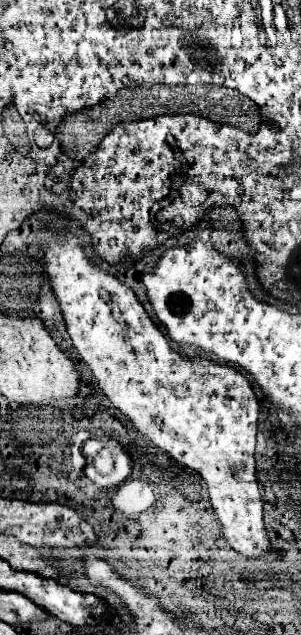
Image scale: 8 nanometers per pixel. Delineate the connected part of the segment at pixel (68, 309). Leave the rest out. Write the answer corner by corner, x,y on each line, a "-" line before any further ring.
40,229
40,239
44,239
44,263
50,275
52,289
62,307
68,335
82,361
94,373
98,387
120,409
134,427
148,437
156,447
164,449
180,465
186,465
201,474
210,491
210,503
222,525
224,539
242,557
258,559
272,549
268,533
262,521
262,499
254,469
254,447
258,429
258,399
250,381
230,365
214,363
208,357
186,357
176,353
162,331
148,317
132,289
122,281
100,271
92,265
72,235
56,237
48,229

